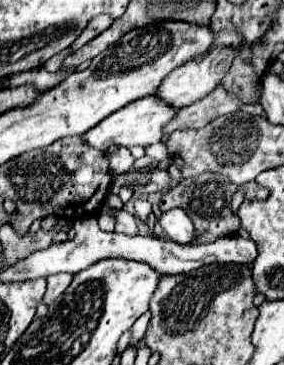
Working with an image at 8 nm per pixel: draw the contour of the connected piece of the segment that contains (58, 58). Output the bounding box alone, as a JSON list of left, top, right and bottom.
[44,47,72,72]

